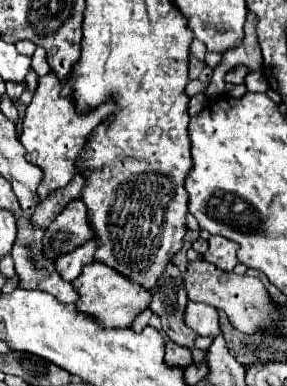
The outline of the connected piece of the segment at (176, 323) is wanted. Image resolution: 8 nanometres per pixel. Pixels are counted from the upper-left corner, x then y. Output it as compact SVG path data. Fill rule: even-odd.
M175 264L165 268L165 274L157 282L157 292L149 304L149 310L161 318L161 330L179 346L189 348L195 364L203 364L207 360L207 352L195 348L195 338L191 328L185 326L183 312L189 298L183 286L183 274Z

